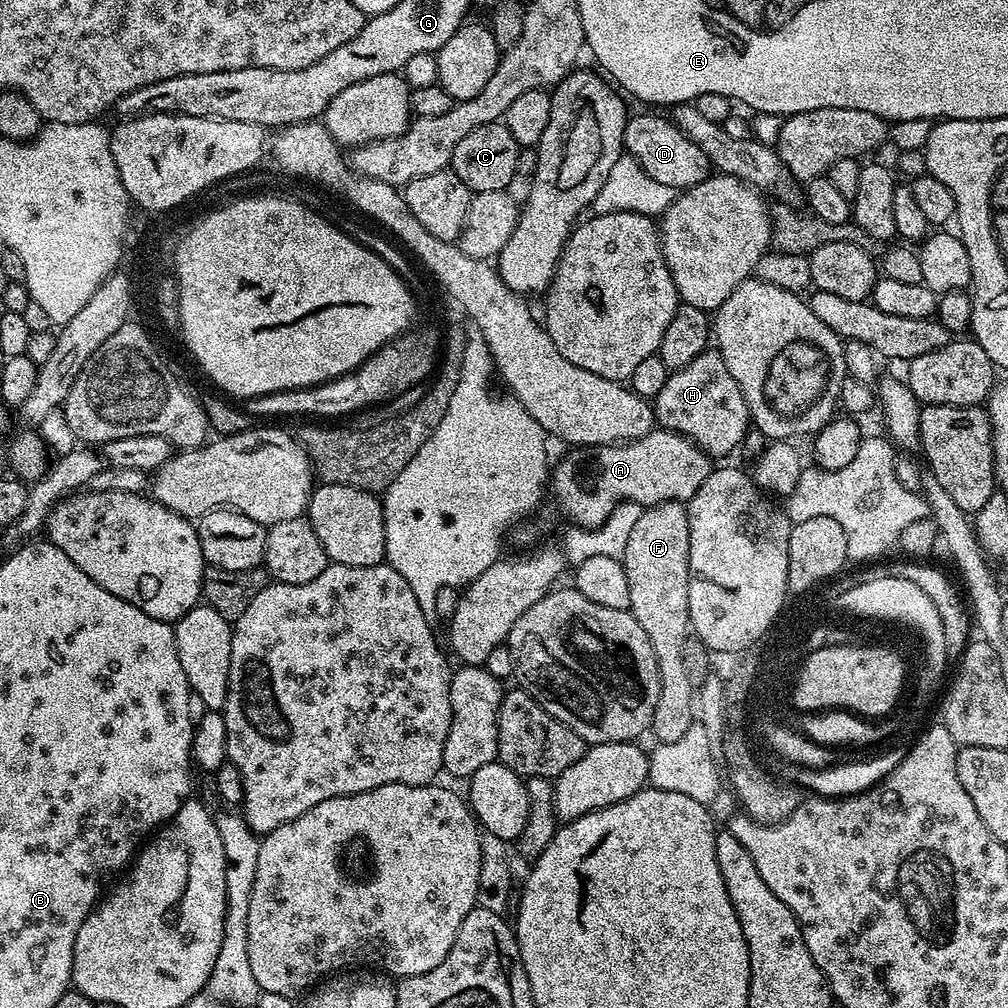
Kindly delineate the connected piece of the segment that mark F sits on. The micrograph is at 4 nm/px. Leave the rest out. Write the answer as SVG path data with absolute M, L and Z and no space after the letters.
M664 500L661 504L654 504L648 507L645 507L643 511L640 513L640 517L634 522L634 530L630 530L630 539L626 541L626 550L624 551L622 557L622 563L624 565L624 569L626 570L626 583L630 585L630 606L628 607L628 611L631 612L632 617L638 622L638 626L642 626L642 630L646 630L646 638L650 638L650 646L654 646L654 658L658 662L658 678L660 679L660 689L658 690L658 706L654 706L654 714L652 715L652 726L650 729L651 735L656 735L655 738L659 743L669 744L670 742L678 742L678 738L682 738L682 734L686 734L686 730L690 730L690 726L694 722L694 716L692 716L692 698L694 699L694 685L690 682L690 678L688 677L688 673L686 671L686 666L682 659L682 646L689 640L690 638L690 625L688 623L688 619L690 618L690 610L688 609L688 567L690 566L690 522L688 521L688 510L687 507L679 500Z

